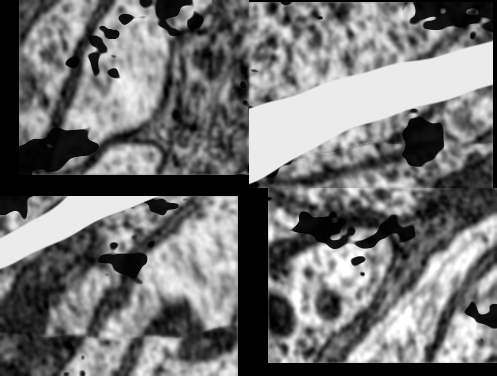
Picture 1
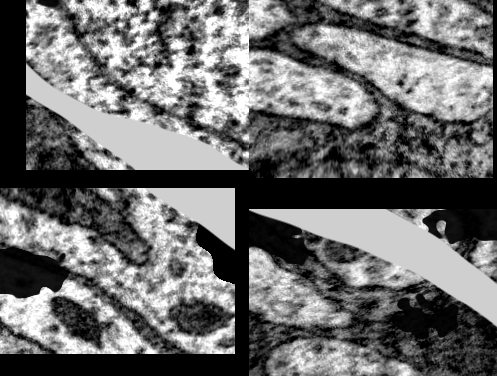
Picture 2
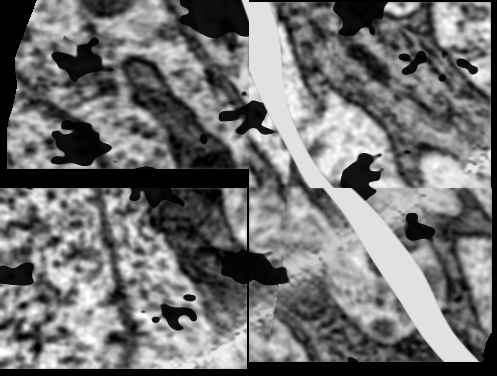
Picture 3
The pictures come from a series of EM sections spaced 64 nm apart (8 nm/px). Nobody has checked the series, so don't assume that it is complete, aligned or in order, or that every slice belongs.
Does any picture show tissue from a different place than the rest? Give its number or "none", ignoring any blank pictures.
none

